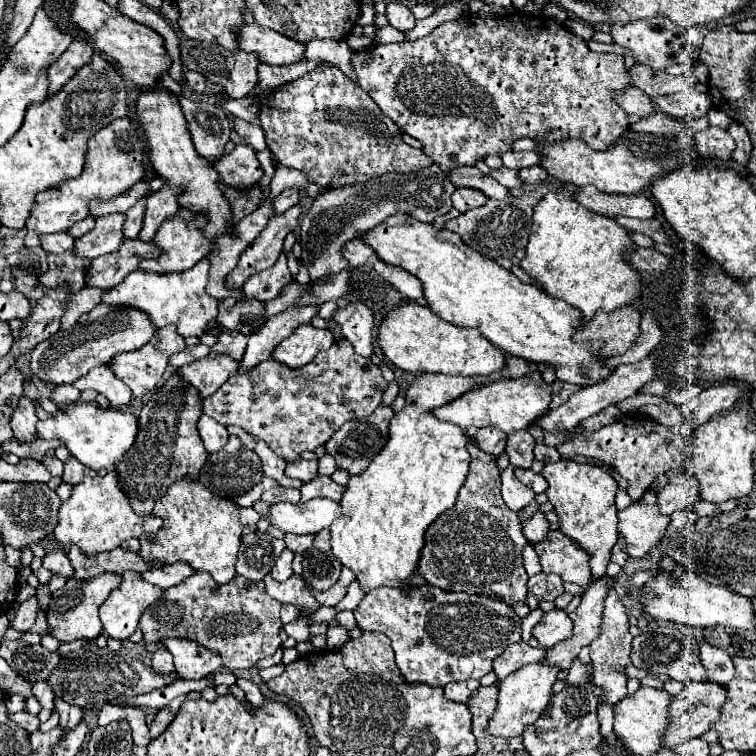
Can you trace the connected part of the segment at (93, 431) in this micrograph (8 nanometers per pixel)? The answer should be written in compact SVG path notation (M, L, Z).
M76 402L66 408L60 408L50 420L40 420L36 424L38 438L40 440L52 440L58 438L66 444L72 456L76 456L84 466L92 470L106 468L110 470L134 444L134 436L138 434L138 418L128 412L106 408L102 410L96 404Z

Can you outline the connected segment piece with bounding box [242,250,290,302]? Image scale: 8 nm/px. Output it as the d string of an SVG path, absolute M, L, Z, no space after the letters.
M283 250L274 266L250 276L250 280L246 280L246 284L242 284L242 290L250 298L268 302L278 296L278 292L288 284L288 280L290 280L290 271L286 253Z

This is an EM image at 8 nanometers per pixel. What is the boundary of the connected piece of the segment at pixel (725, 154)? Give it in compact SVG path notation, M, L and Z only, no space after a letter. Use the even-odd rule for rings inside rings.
M708 128L702 132L694 134L694 142L697 150L700 150L702 156L712 158L714 162L726 162L734 154L734 140L726 130L720 128Z

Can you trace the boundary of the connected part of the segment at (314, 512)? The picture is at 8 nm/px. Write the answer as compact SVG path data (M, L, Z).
M314 498L296 504L278 502L270 508L272 522L282 532L292 534L316 534L318 530L328 528L340 516L340 512L340 504L330 498Z

